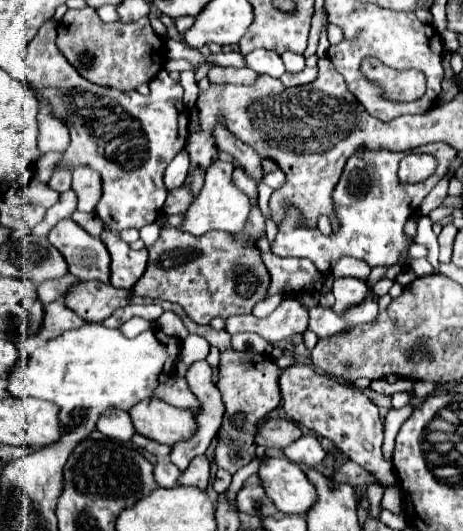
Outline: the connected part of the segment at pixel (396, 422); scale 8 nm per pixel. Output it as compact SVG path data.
M411 405L403 409L391 409L387 419L385 419L385 441L383 441L383 455L385 459L391 459L393 455L393 445L395 445L395 435L401 427L401 423L411 415Z

